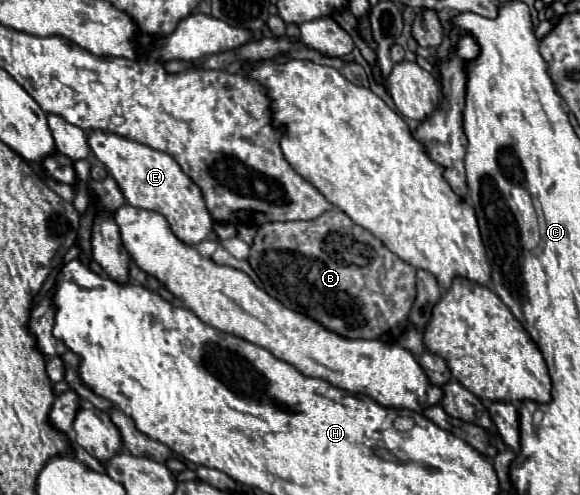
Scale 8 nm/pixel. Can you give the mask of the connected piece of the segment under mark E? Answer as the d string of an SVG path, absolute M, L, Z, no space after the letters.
M98 129L88 131L88 145L96 155L96 159L104 163L110 175L116 179L118 187L122 189L126 201L132 207L162 213L170 223L174 235L186 245L196 245L204 239L216 239L212 231L212 217L208 215L198 185L188 175L182 173L180 165L168 153L150 149L136 141L124 139L116 133L98 131Z

